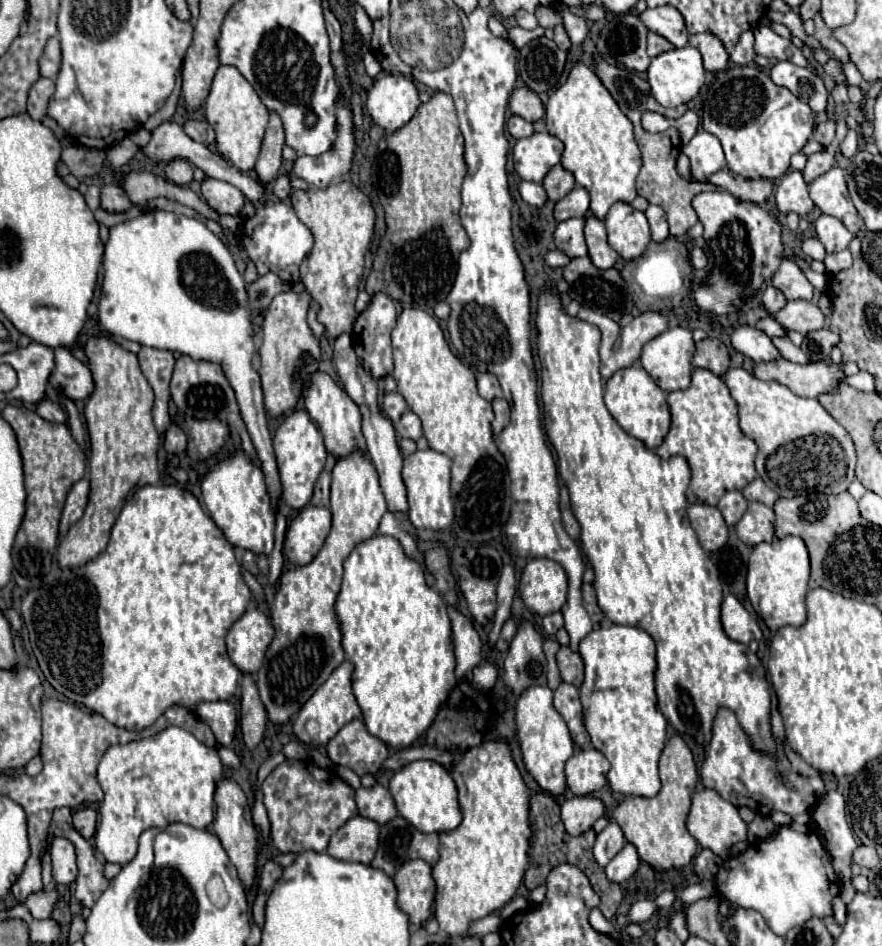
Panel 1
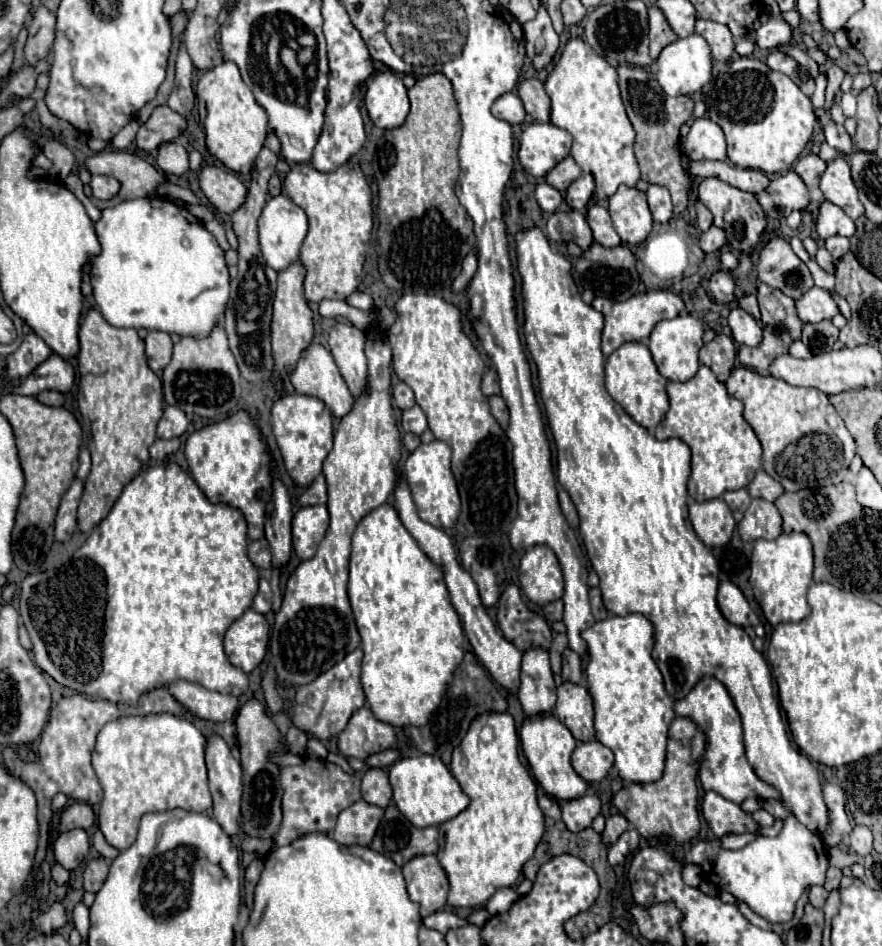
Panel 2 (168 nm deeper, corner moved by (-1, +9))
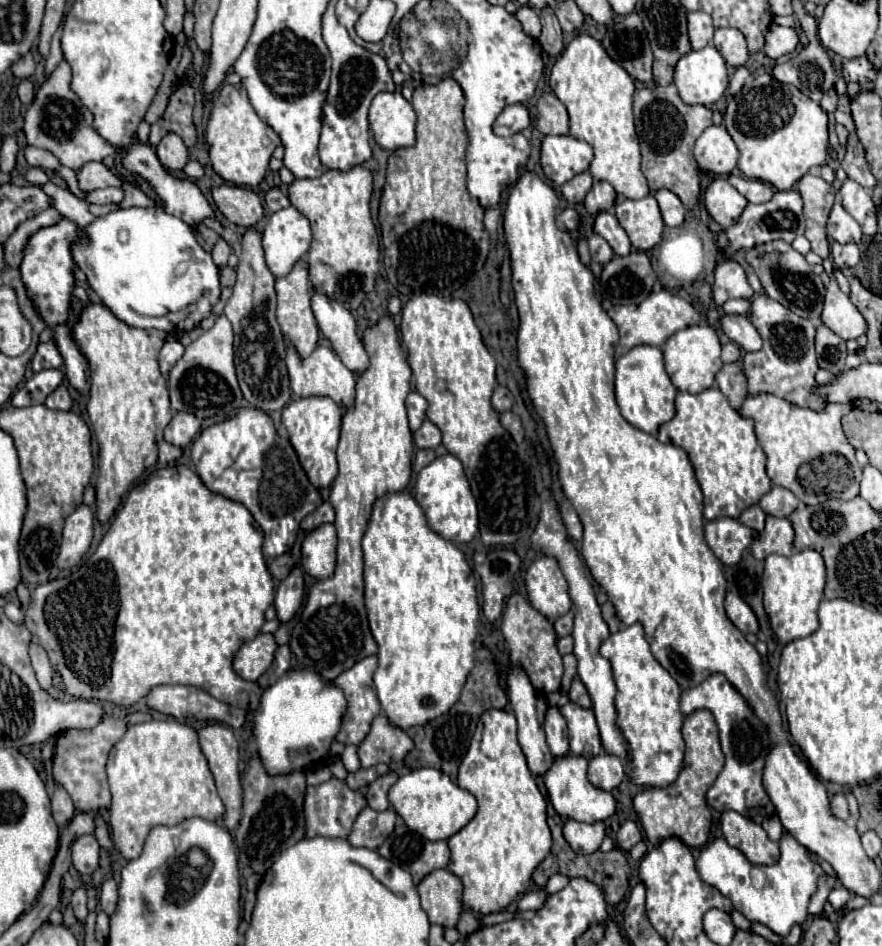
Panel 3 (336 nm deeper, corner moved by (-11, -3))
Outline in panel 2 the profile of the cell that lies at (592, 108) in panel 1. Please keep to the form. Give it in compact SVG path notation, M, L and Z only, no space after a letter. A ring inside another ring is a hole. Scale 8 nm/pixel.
M571 38L559 62L555 64L555 70L549 74L545 82L545 92L551 98L551 124L555 124L557 128L565 128L573 136L571 156L585 174L591 174L595 178L595 196L603 200L603 198L609 198L621 184L635 186L639 180L639 166L633 154L635 130L625 114L625 106L617 86L615 68L605 58L597 56L589 48L589 44L585 44L581 38Z

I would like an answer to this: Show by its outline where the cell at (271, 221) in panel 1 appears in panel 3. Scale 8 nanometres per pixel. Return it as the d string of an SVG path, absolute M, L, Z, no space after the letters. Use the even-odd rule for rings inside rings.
M293 206L283 208L267 220L261 244L269 270L275 276L285 276L293 268L295 260L303 258L309 250L309 220Z

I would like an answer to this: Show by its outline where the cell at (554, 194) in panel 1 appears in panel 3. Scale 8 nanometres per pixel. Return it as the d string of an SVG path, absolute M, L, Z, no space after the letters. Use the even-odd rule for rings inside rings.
M581 172L579 176L575 176L573 180L569 180L567 184L561 186L561 194L569 202L569 206L575 206L575 204L581 204L585 200L585 196L592 186L593 178L591 178L591 174Z

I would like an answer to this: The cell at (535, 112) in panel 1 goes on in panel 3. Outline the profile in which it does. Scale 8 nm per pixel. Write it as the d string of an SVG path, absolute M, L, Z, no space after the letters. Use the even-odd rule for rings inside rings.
M543 94L537 102L537 130L541 134L569 134L569 116L555 94Z

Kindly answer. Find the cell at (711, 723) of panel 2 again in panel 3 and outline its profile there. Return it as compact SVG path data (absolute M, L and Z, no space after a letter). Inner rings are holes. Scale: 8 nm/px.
M711 674L699 686L693 686L681 692L683 714L691 714L693 710L699 710L699 708L707 708L713 712L717 728L719 728L721 750L725 756L725 766L721 774L717 776L715 784L707 792L707 804L715 808L717 812L735 810L747 818L753 818L755 814L771 816L775 808L761 784L765 758L771 750L771 740L769 740L769 732L765 724L755 716L747 700L737 692L737 688L723 674Z

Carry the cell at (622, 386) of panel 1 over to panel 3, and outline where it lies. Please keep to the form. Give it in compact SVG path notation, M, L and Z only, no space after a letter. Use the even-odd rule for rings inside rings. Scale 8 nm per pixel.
M635 346L623 354L615 364L615 398L621 408L623 418L635 428L657 434L659 426L675 416L675 396L677 388L671 384L665 366L663 352L657 346Z

